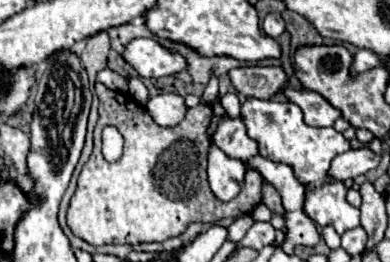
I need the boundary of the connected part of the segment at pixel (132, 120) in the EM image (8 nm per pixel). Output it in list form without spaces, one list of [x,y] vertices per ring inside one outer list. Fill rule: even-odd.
[[[96,84],[96,94],[100,98],[100,120],[94,130],[94,152],[80,172],[78,188],[66,212],[66,222],[78,238],[86,240],[92,246],[102,246],[102,244],[134,246],[140,242],[164,242],[172,236],[182,234],[190,222],[216,224],[224,218],[238,218],[238,216],[250,214],[254,206],[260,204],[262,176],[256,170],[246,172],[240,194],[230,202],[222,202],[214,196],[214,192],[210,192],[210,184],[206,176],[206,158],[210,150],[208,128],[210,128],[212,108],[208,104],[198,104],[194,108],[188,108],[186,118],[178,126],[162,128],[154,124],[146,108],[138,106],[138,102],[132,96],[108,90],[102,84]],[[106,126],[116,126],[124,138],[124,152],[118,162],[106,162],[102,156],[102,130]]]

